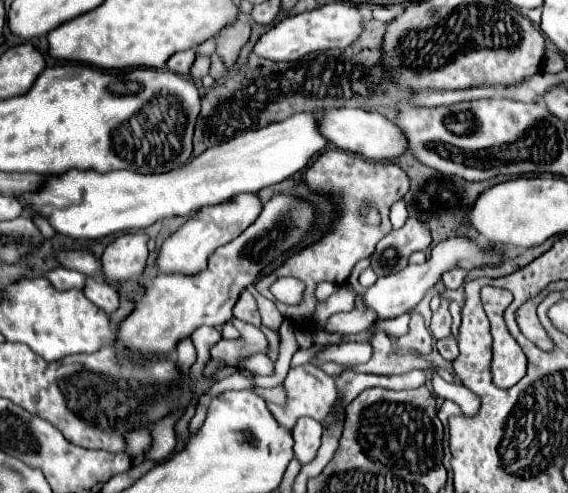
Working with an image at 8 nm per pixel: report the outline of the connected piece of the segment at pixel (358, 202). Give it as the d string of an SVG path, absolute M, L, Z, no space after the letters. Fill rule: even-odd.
M328 149L328 151L324 151L304 171L304 181L312 189L326 191L332 197L340 199L342 217L334 223L334 229L326 237L322 237L316 245L312 245L312 247L308 247L308 249L292 255L280 269L276 269L268 277L258 279L258 283L256 283L258 293L262 293L270 301L274 301L276 307L280 309L280 313L286 319L290 319L296 327L308 325L312 321L312 315L314 315L316 305L318 305L318 299L314 295L314 289L316 289L316 285L320 281L346 281L348 275L350 275L350 271L352 271L352 267L360 259L370 257L374 253L376 243L392 231L392 225L390 225L390 219L388 219L388 213L390 213L392 203L400 201L408 193L408 189L410 189L408 177L406 177L406 173L398 165L392 165L392 163L376 163L374 165L374 163L368 163L368 161L356 157L356 155L344 153L340 149ZM366 205L372 205L380 213L380 225L366 225L364 215L362 215L362 209ZM278 277L296 277L296 279L300 279L300 281L306 283L306 295L304 295L304 301L300 305L292 307L292 305L284 305L284 303L280 303L280 301L274 299L274 295L270 293L270 285Z

